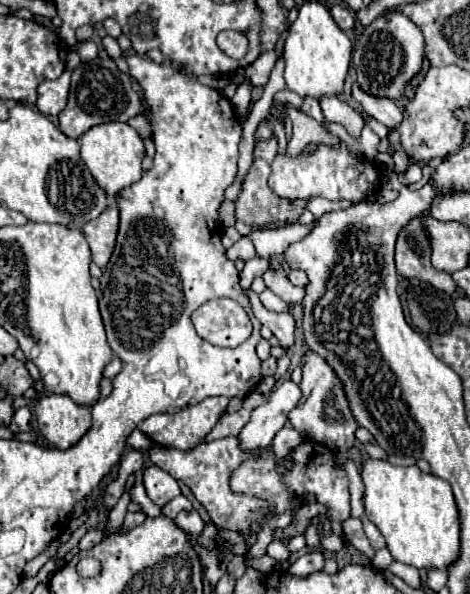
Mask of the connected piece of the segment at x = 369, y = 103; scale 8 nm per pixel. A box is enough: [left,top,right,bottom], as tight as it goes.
[353,84,403,128]

